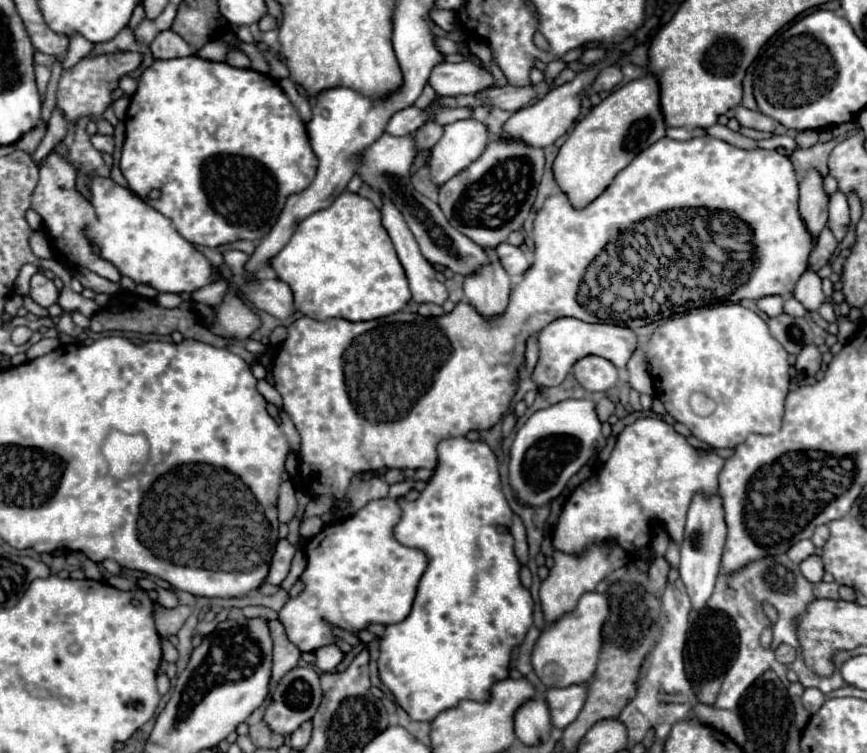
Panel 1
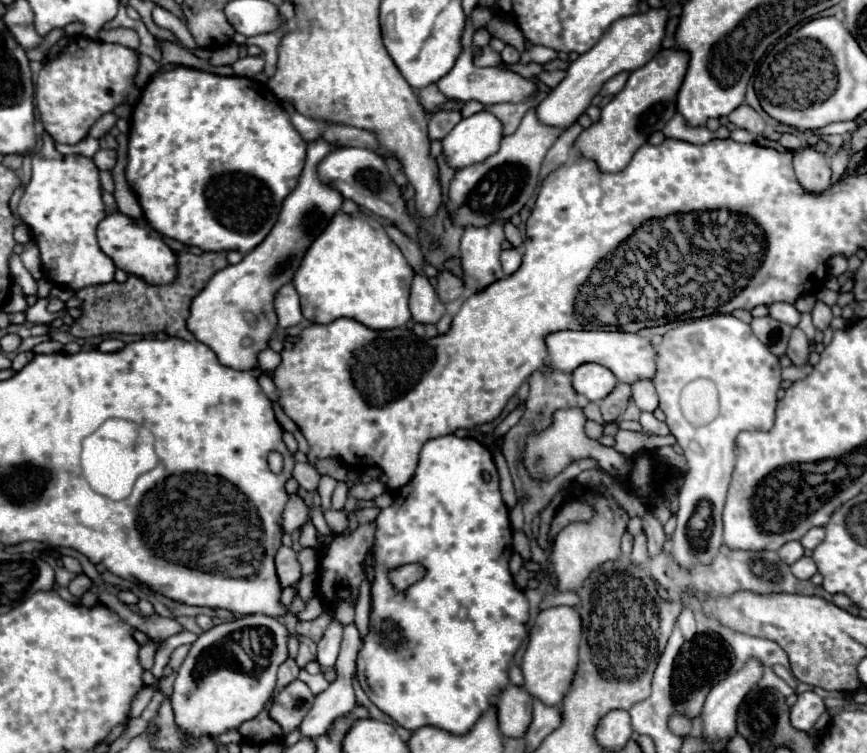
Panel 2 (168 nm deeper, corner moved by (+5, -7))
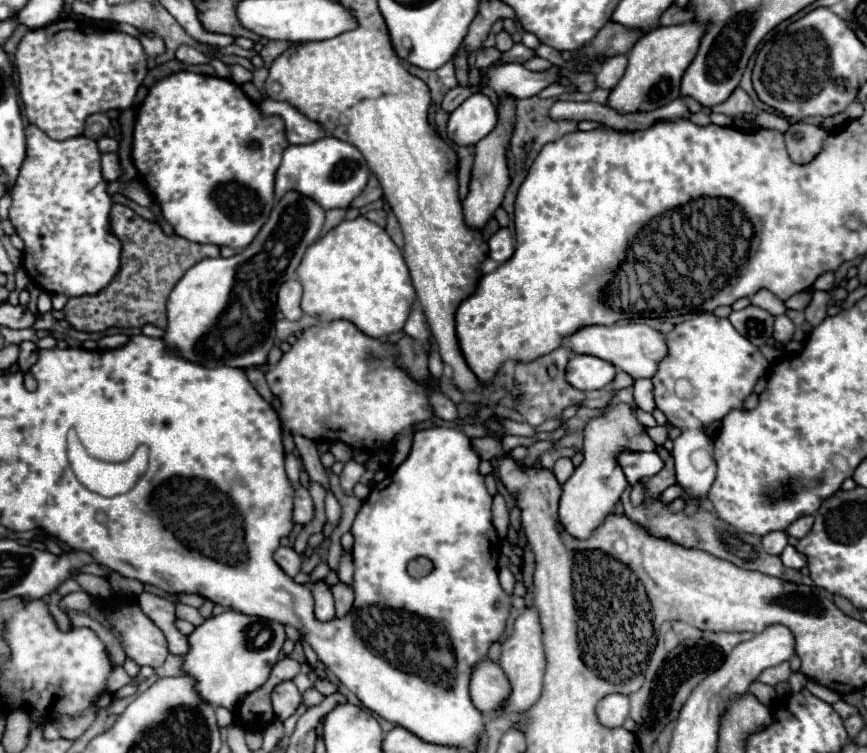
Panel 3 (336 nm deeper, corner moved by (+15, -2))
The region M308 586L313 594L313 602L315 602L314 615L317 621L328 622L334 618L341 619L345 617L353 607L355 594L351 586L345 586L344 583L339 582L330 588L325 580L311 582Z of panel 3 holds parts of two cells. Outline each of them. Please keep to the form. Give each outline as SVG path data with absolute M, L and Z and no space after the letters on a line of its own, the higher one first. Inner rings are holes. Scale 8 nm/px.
M325 580L308 584L313 594L314 615L317 621L328 622L335 618L335 602L331 588Z
M339 582L332 586L331 593L335 602L335 618L341 619L353 607L355 600L354 591L351 586L345 586L344 583Z

